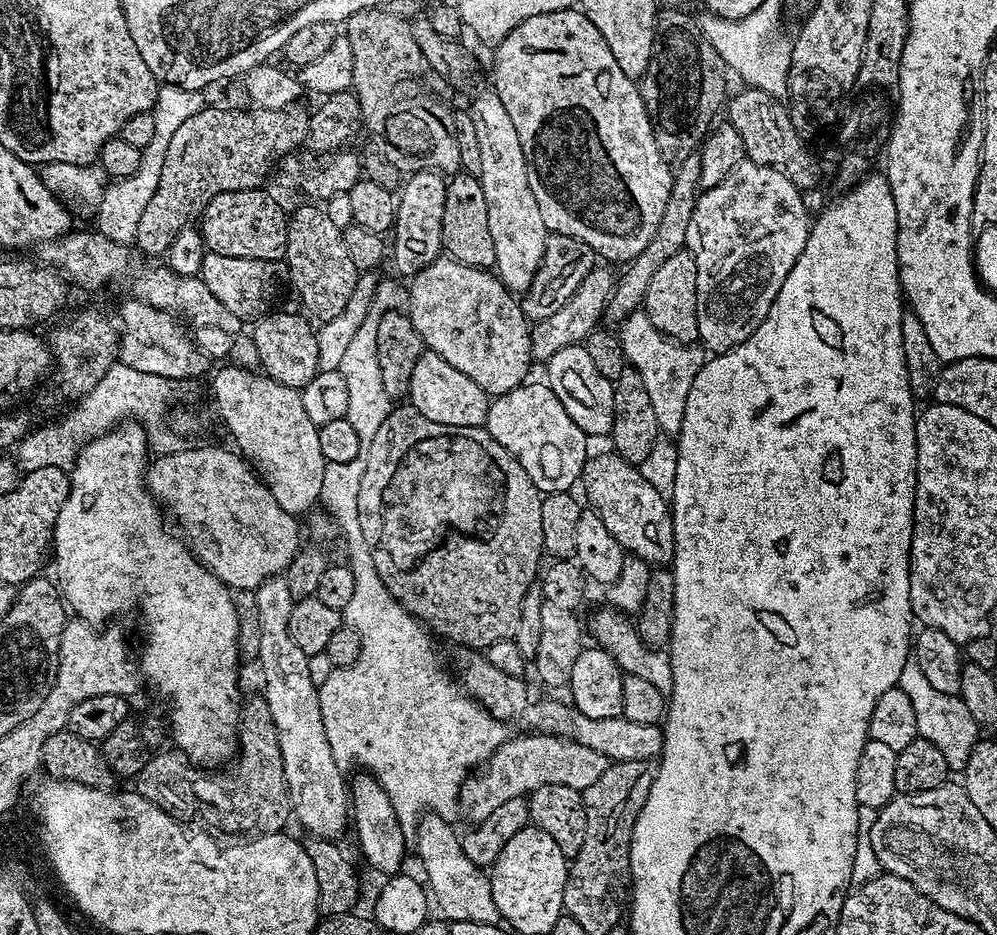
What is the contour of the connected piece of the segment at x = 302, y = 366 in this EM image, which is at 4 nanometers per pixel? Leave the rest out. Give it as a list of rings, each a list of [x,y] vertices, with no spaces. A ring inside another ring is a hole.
[[[272,310],[257,319],[251,325],[250,331],[254,346],[258,350],[258,358],[260,359],[259,367],[262,369],[263,375],[277,380],[283,386],[303,390],[316,376],[317,372],[320,371],[320,368],[318,342],[316,341],[317,329],[313,326],[311,328],[307,324],[309,321],[303,315],[300,316],[295,316],[292,312],[276,312],[276,310]]]

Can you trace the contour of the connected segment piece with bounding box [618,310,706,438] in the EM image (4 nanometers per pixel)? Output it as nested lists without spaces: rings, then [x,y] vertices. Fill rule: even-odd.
[[[643,310],[630,314],[619,325],[618,335],[622,342],[625,361],[642,374],[642,383],[650,394],[650,403],[654,406],[654,415],[665,437],[675,438],[682,430],[682,418],[686,415],[686,398],[690,395],[690,386],[698,378],[706,359],[703,347],[696,344],[679,344],[662,334],[650,322]]]

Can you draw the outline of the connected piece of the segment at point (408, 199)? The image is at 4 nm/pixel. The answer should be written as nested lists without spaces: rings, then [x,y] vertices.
[[[414,172],[403,181],[396,201],[396,224],[390,233],[390,264],[392,260],[401,277],[415,276],[442,254],[442,214],[446,210],[447,189],[448,180],[438,172]]]

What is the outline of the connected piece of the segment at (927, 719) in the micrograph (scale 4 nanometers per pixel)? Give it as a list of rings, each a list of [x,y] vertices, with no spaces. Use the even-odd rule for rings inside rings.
[[[908,659],[906,666],[902,666],[900,675],[900,689],[910,698],[914,706],[914,718],[918,718],[918,737],[926,742],[934,742],[946,757],[946,766],[953,773],[963,773],[970,750],[974,750],[976,741],[981,735],[981,725],[976,723],[974,714],[966,710],[966,702],[962,702],[959,695],[951,696],[942,694],[930,686],[930,681],[926,679],[926,674],[918,670],[915,659]]]

